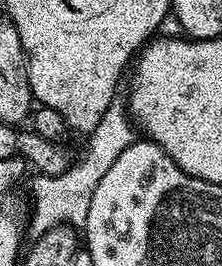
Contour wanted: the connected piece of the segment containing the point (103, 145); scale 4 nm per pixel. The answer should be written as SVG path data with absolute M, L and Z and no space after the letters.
M119 100L112 102L111 107L101 116L101 124L97 124L95 131L86 139L87 155L80 162L72 161L67 170L60 174L35 176L35 179L33 179L34 177L30 179L30 182L32 181L30 233L32 230L32 235L38 236L49 232L49 228L58 225L72 228L86 227L87 217L89 216L89 200L93 200L93 191L97 188L97 184L101 184L101 176L105 176L105 172L109 172L113 160L117 160L117 156L121 156L121 152L125 152L125 148L129 148L135 141L137 141L137 130L125 109L124 103Z

